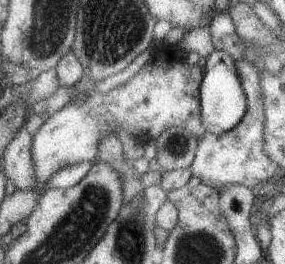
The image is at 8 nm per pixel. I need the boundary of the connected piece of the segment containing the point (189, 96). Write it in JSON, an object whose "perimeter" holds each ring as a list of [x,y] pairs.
{"perimeter":[[[167,47],[153,49],[153,57],[124,84],[102,95],[88,90],[81,100],[69,101],[52,113],[32,135],[31,159],[34,178],[44,188],[48,179],[65,166],[97,159],[101,136],[119,127],[143,144],[169,126],[190,131],[199,139],[206,131],[200,120],[199,86],[203,77],[201,64],[190,65],[183,51]]]}

